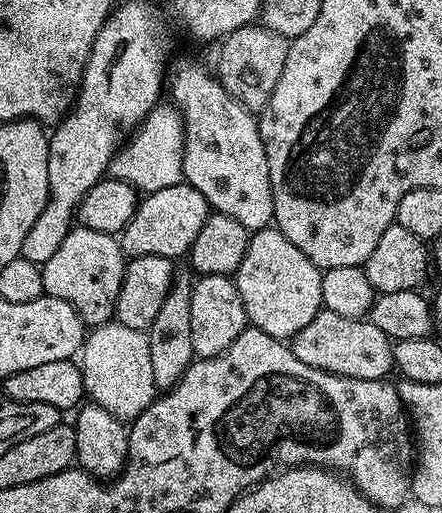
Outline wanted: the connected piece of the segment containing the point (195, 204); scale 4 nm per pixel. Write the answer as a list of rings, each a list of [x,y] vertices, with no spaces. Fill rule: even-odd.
[[[185,183],[166,187],[154,193],[147,192],[139,200],[137,211],[120,234],[122,251],[127,258],[143,257],[144,255],[160,255],[171,259],[185,258],[190,252],[192,243],[196,243],[196,235],[200,235],[200,227],[204,227],[211,212],[210,205],[204,199],[204,195],[200,195],[200,191],[196,191],[196,187]]]

